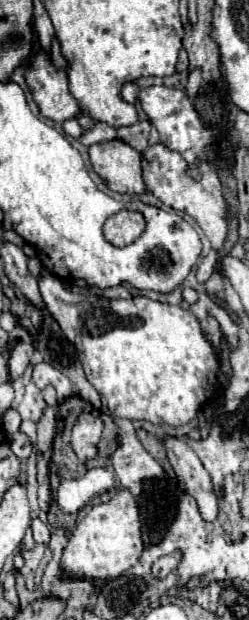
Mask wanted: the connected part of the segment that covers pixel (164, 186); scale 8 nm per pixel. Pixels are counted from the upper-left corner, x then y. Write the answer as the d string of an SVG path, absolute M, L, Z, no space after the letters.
M162 143L148 147L142 153L142 169L144 169L144 183L146 187L166 205L170 205L176 211L188 213L206 233L206 237L210 239L212 251L210 255L204 257L202 265L210 265L210 273L212 273L212 265L216 263L216 253L218 249L224 245L226 235L228 235L228 223L226 223L226 201L222 197L222 185L218 175L212 171L212 167L202 161L200 169L202 169L202 179L194 181L188 173L186 173L188 163L182 159L180 153L166 149Z

